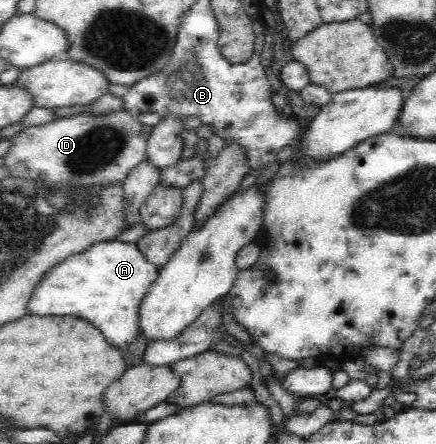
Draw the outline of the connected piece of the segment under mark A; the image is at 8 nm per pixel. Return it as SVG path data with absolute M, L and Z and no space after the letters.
M111 240L92 244L86 251L71 255L59 268L50 268L39 281L30 299L30 314L35 316L83 316L83 320L91 320L91 324L99 324L103 336L111 340L111 344L119 344L119 348L128 348L142 331L140 314L142 300L149 288L158 278L158 268L146 259L146 255L135 243L123 243Z

